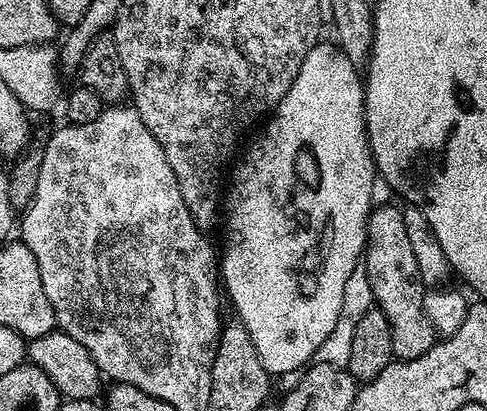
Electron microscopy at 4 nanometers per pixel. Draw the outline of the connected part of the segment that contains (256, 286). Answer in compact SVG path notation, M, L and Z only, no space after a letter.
M318 41L317 45L307 52L307 60L299 68L291 88L287 88L287 96L278 104L271 117L264 123L265 131L254 140L245 154L245 159L237 166L233 174L233 183L228 183L227 193L223 198L223 222L225 218L225 251L219 254L219 278L223 283L227 302L233 305L232 313L247 328L251 335L251 344L255 344L255 352L259 352L259 360L263 368L271 376L289 374L292 370L300 371L314 361L317 350L331 336L332 329L339 322L343 308L343 291L351 272L359 268L365 253L365 233L369 227L369 211L374 205L371 196L371 184L375 177L373 153L369 147L369 137L365 131L365 88L358 67L347 60L341 47L332 41Z

